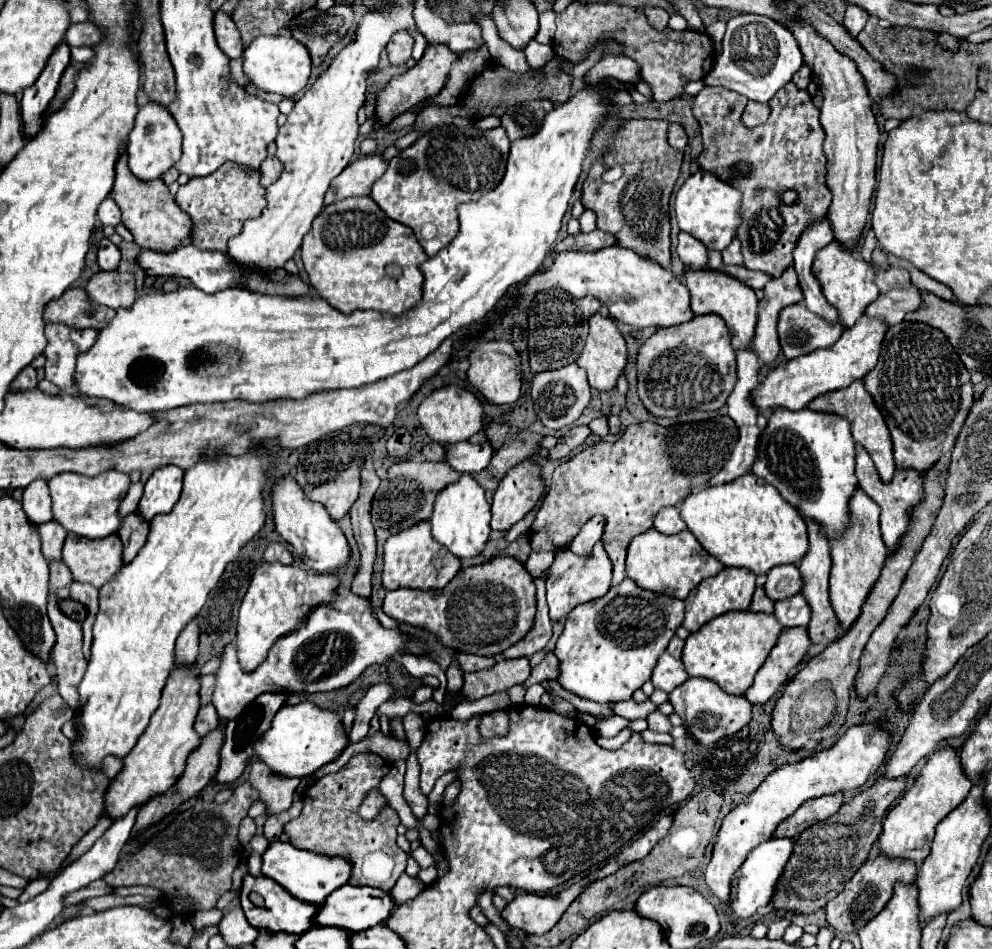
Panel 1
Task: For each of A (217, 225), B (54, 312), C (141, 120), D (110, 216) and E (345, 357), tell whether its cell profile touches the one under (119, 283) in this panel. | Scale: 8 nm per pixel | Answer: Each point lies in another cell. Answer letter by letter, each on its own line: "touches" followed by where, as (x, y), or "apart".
A: apart
B: touches (95, 301)
C: apart
D: apart
E: touches (128, 306)

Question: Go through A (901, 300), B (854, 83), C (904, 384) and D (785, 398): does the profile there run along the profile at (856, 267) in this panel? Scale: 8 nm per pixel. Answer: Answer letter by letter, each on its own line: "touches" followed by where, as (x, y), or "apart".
A: touches (868, 304)
B: touches (842, 244)
C: apart
D: touches (856, 321)

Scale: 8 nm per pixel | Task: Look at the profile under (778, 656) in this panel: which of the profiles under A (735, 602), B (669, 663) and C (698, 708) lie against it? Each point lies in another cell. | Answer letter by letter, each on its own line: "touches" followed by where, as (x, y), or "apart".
A: apart
B: apart
C: touches (747, 700)

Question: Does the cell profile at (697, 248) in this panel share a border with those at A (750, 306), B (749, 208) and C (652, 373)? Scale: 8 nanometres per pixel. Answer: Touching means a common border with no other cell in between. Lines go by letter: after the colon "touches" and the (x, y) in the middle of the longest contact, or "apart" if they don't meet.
A: touches (694, 266)
B: apart
C: apart

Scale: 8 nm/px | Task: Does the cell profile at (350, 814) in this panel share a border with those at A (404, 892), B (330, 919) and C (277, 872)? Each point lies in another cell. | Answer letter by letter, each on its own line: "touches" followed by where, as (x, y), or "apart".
A: touches (396, 882)
B: touches (369, 886)
C: touches (326, 855)

